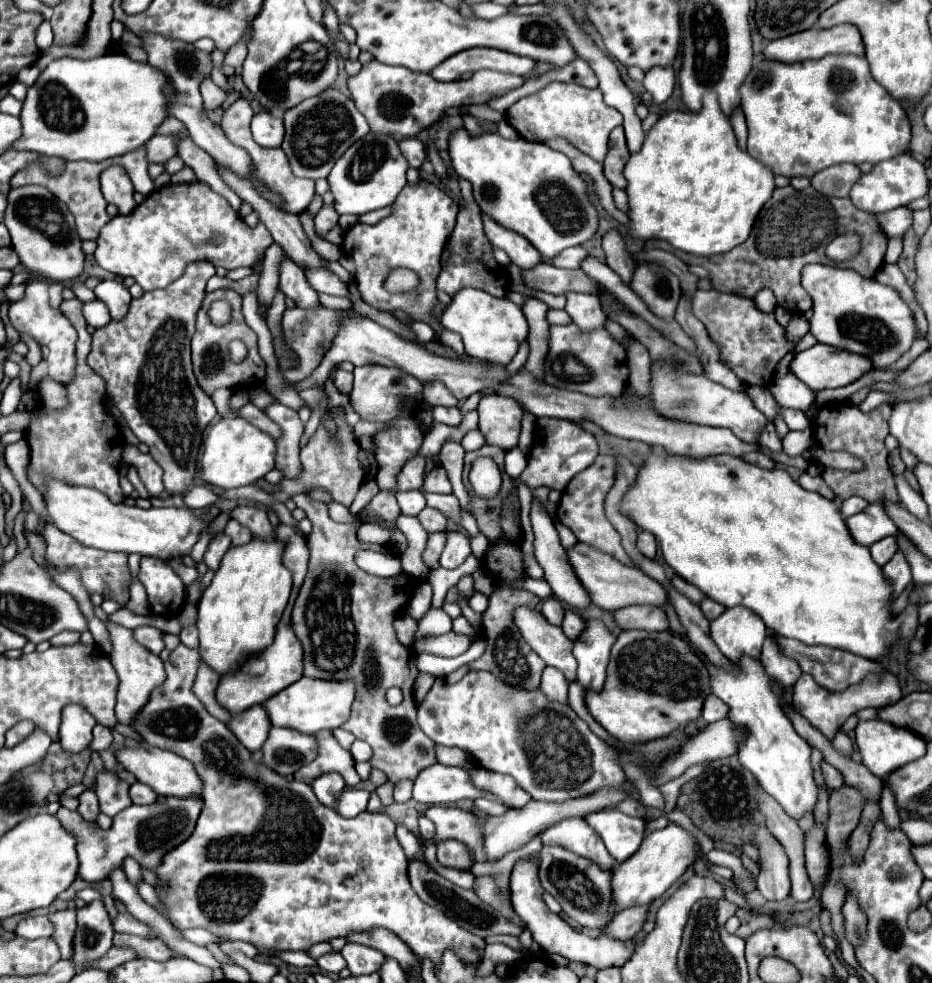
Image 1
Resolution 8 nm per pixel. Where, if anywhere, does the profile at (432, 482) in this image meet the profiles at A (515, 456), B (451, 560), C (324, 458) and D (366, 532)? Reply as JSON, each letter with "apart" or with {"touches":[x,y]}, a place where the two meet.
{"A":"apart","B":"apart","C":"apart","D":"apart"}

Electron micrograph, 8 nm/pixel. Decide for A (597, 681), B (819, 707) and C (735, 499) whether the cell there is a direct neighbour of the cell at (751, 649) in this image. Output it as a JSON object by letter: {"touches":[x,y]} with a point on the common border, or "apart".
{"A":"apart","B":"apart","C":{"touches":[753,612]}}

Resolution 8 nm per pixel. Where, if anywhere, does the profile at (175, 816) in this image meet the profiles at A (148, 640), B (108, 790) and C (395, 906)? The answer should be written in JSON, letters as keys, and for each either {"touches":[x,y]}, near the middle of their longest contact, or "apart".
{"A":"apart","B":{"touches":[122,810]},"C":{"touches":[187,837]}}

